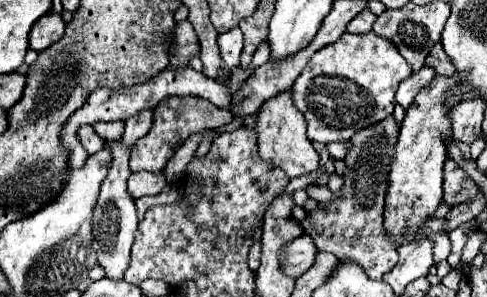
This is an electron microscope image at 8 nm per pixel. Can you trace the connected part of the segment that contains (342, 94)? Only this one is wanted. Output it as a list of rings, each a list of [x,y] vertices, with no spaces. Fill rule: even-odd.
[[[344,33],[336,43],[330,43],[322,47],[322,51],[316,51],[306,65],[306,71],[296,79],[294,83],[294,103],[296,107],[304,113],[308,121],[308,139],[310,141],[320,141],[320,143],[332,143],[332,141],[348,141],[356,129],[368,127],[372,123],[378,123],[392,115],[394,105],[396,105],[396,89],[398,83],[404,81],[410,75],[410,65],[406,59],[400,57],[398,49],[388,41],[380,39],[374,33],[364,33],[364,35],[352,35]]]

